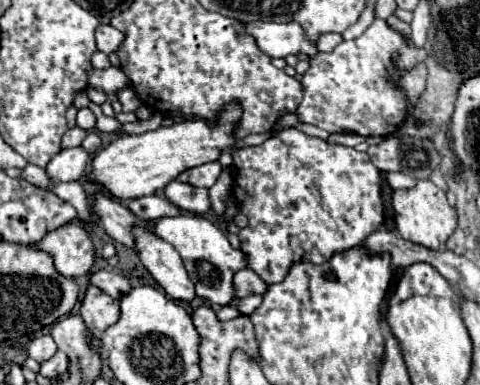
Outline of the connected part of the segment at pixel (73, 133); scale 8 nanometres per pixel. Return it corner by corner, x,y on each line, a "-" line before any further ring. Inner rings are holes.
73,127
69,129
65,135
63,135
63,141
61,141
61,149
71,149
71,147
79,147
81,141
85,139
87,131
83,131
81,127

